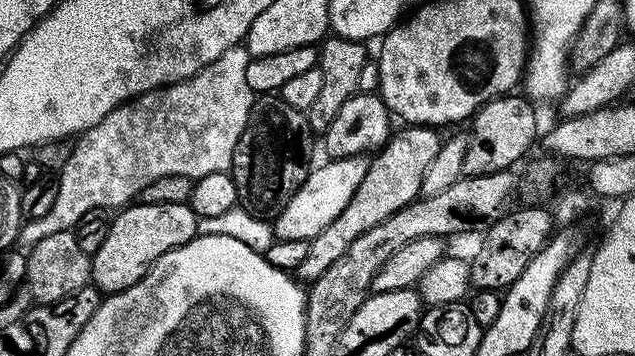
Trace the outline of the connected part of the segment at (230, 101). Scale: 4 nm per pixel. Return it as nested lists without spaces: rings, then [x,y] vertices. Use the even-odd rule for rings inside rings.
[[[245,45],[228,48],[224,56],[212,60],[212,64],[190,78],[171,86],[162,86],[159,90],[138,94],[123,106],[117,106],[115,110],[108,112],[108,116],[104,116],[100,124],[77,135],[72,156],[68,156],[68,164],[64,164],[57,175],[58,191],[52,209],[45,216],[40,216],[40,220],[26,222],[21,227],[21,245],[29,248],[44,240],[44,236],[52,236],[52,232],[73,230],[78,225],[80,216],[84,216],[84,212],[89,210],[125,207],[133,203],[142,190],[152,184],[152,180],[160,180],[160,176],[188,176],[195,179],[208,176],[208,172],[229,171],[236,144],[248,124],[250,109],[256,97],[252,88],[248,88],[250,60],[251,56]]]

